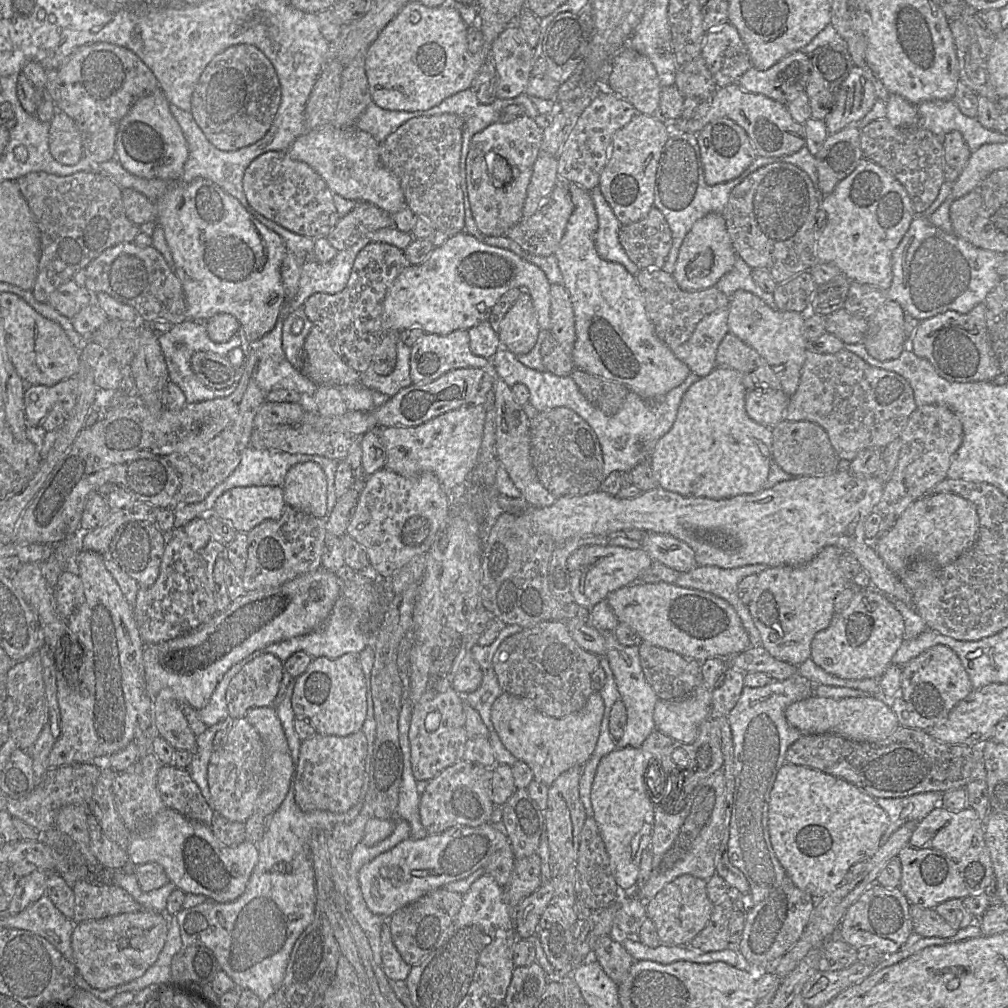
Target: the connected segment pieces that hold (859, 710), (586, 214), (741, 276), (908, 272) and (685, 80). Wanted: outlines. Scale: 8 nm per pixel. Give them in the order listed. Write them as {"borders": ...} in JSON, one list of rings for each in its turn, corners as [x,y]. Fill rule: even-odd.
{"borders":[[[[812,695],[788,706],[785,716],[802,734],[834,733],[857,742],[881,741],[900,726],[890,702],[874,696],[831,699]]],[[[567,183],[567,186],[574,209],[554,256],[574,311],[576,340],[571,354],[572,361],[576,368],[621,383],[644,399],[659,399],[681,385],[691,371],[657,336],[647,315],[645,299],[635,276],[623,265],[605,260],[598,254],[595,248],[598,219],[590,192],[574,183]]],[[[736,255],[733,268],[722,276],[715,287],[730,297],[737,290],[748,291],[762,299],[770,308],[777,310],[772,293],[763,291],[751,277],[752,269]]],[[[917,214],[893,252],[891,259],[892,282],[887,290],[888,300],[897,302],[906,314],[918,321],[950,310],[967,314],[976,305],[984,303],[989,292],[1002,279],[996,268],[1004,254],[1006,253],[996,253],[975,247],[954,234],[945,233],[933,226],[929,218]]],[[[699,55],[676,70],[675,84],[685,97],[710,99],[718,89],[704,59]]]]}

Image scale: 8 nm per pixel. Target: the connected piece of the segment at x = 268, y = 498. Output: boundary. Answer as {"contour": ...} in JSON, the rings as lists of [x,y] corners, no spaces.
{"contour":[[[282,486],[234,487],[217,498],[211,513],[230,520],[238,532],[248,533],[266,520],[281,518],[286,506]]]}

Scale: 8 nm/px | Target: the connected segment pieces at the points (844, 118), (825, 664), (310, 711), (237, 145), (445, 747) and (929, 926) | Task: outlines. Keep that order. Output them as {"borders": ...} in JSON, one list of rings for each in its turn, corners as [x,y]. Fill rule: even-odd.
{"borders":[[[[858,66],[851,68],[840,85],[836,101],[825,121],[829,134],[858,124],[877,100],[874,86]]],[[[873,586],[855,589],[852,600],[811,643],[811,656],[827,673],[843,679],[879,679],[904,640],[904,620],[890,599]]],[[[345,653],[337,658],[314,658],[307,670],[295,679],[292,707],[297,718],[305,718],[323,735],[348,736],[362,729],[367,713],[367,688],[358,653]]],[[[238,44],[207,65],[193,92],[190,112],[211,144],[222,151],[235,151],[265,136],[280,101],[281,87],[271,61],[256,46]]],[[[452,687],[434,697],[422,697],[412,708],[409,744],[413,776],[430,781],[447,767],[463,759],[466,741],[464,697]]],[[[910,903],[913,931],[921,937],[952,937],[957,929],[943,919],[935,909],[926,909]]]]}

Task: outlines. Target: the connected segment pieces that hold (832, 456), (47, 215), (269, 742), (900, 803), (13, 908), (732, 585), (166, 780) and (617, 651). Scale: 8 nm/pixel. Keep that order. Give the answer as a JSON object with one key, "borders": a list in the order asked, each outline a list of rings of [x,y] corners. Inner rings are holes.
{"borders":[[[[782,420],[771,431],[773,462],[793,477],[828,475],[850,463],[840,460],[826,431],[814,422]]],[[[38,171],[28,173],[18,178],[16,182],[40,231],[41,252],[38,274],[31,290],[38,302],[46,303],[54,290],[72,280],[78,271],[85,269],[104,250],[120,243],[134,242],[140,232],[139,226],[131,222],[125,214],[122,188],[102,173],[80,171],[67,176],[58,176]]],[[[272,706],[256,707],[250,709],[245,717],[259,732],[264,745],[263,788],[256,801],[254,812],[272,815],[286,798],[295,767],[277,711]]],[[[938,791],[919,793],[908,798],[877,798],[877,803],[886,811],[890,825],[881,839],[886,843],[892,834],[907,822],[920,822],[935,807],[942,803],[943,793]]],[[[36,869],[32,873],[22,877],[17,885],[14,892],[14,895],[10,897],[9,906],[7,908],[7,913],[10,915],[16,915],[26,909],[31,904],[35,903],[38,899],[40,899],[46,891],[46,881],[49,872],[55,871],[44,871]]],[[[764,564],[745,565],[737,568],[718,566],[697,566],[688,572],[680,573],[675,584],[683,588],[709,592],[727,601],[737,612],[749,634],[751,645],[760,645],[761,636],[750,615],[748,606],[738,596],[738,584],[748,575],[759,574],[768,566]]],[[[163,765],[158,771],[157,789],[167,808],[188,819],[211,825],[215,811],[186,769]]],[[[601,631],[605,637],[606,657],[614,675],[620,699],[627,711],[627,722],[622,737],[616,742],[616,747],[641,748],[645,739],[656,729],[653,719],[654,707],[658,697],[647,682],[639,656],[639,646],[624,646],[619,643],[614,632]]]]}

